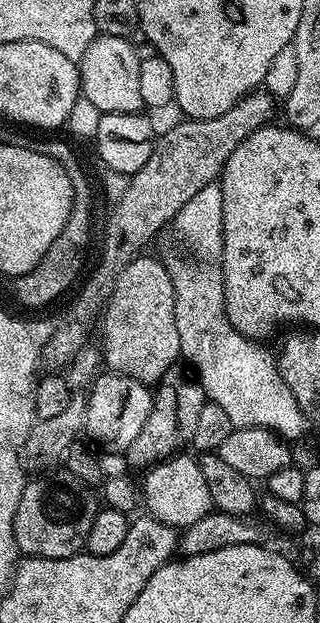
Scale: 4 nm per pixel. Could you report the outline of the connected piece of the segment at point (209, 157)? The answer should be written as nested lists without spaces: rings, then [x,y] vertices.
[[[254,90],[242,98],[237,105],[217,118],[205,119],[182,119],[181,123],[171,127],[162,137],[154,141],[150,158],[146,165],[130,177],[125,191],[114,201],[114,206],[107,226],[105,228],[105,240],[101,258],[95,268],[93,276],[95,282],[91,290],[92,294],[98,296],[101,302],[106,301],[113,293],[113,286],[118,280],[119,274],[123,272],[134,256],[140,255],[144,248],[166,224],[170,225],[179,210],[183,208],[200,190],[210,187],[225,168],[226,160],[234,153],[250,134],[255,130],[266,127],[272,120],[273,96],[266,90]]]

